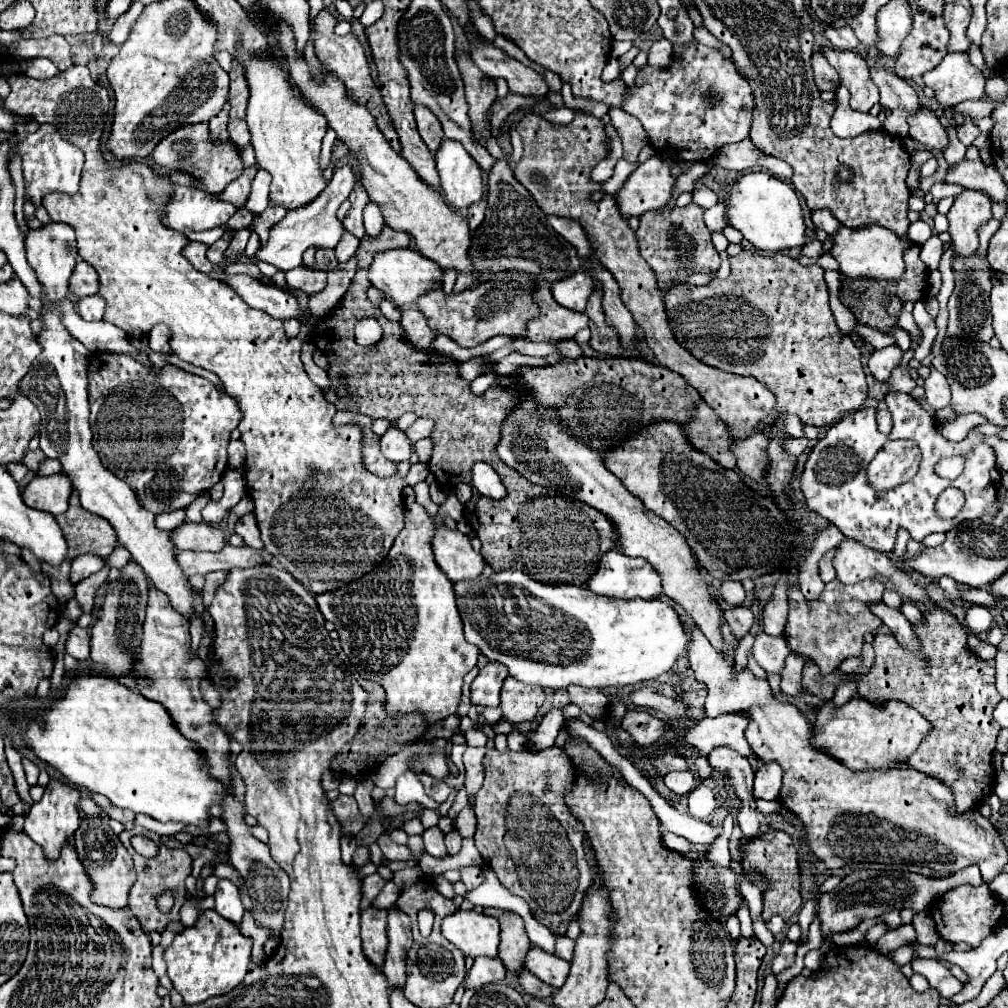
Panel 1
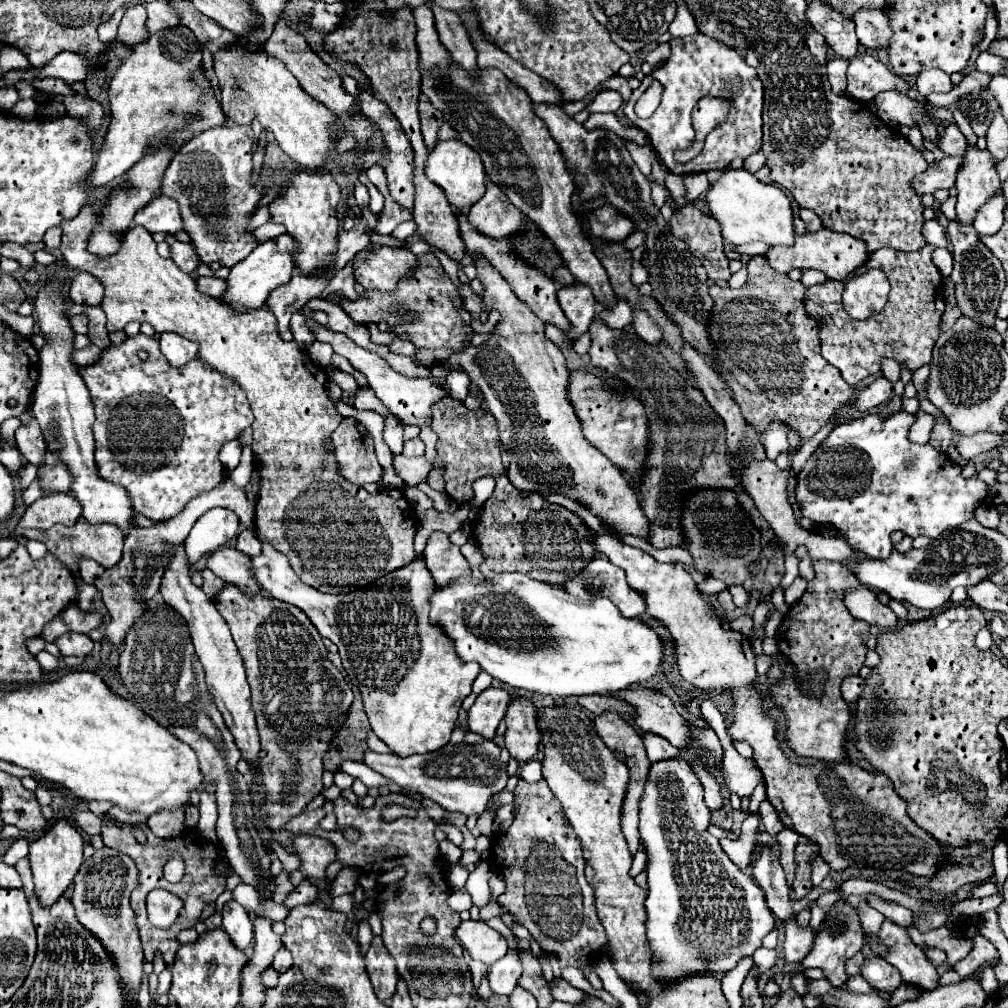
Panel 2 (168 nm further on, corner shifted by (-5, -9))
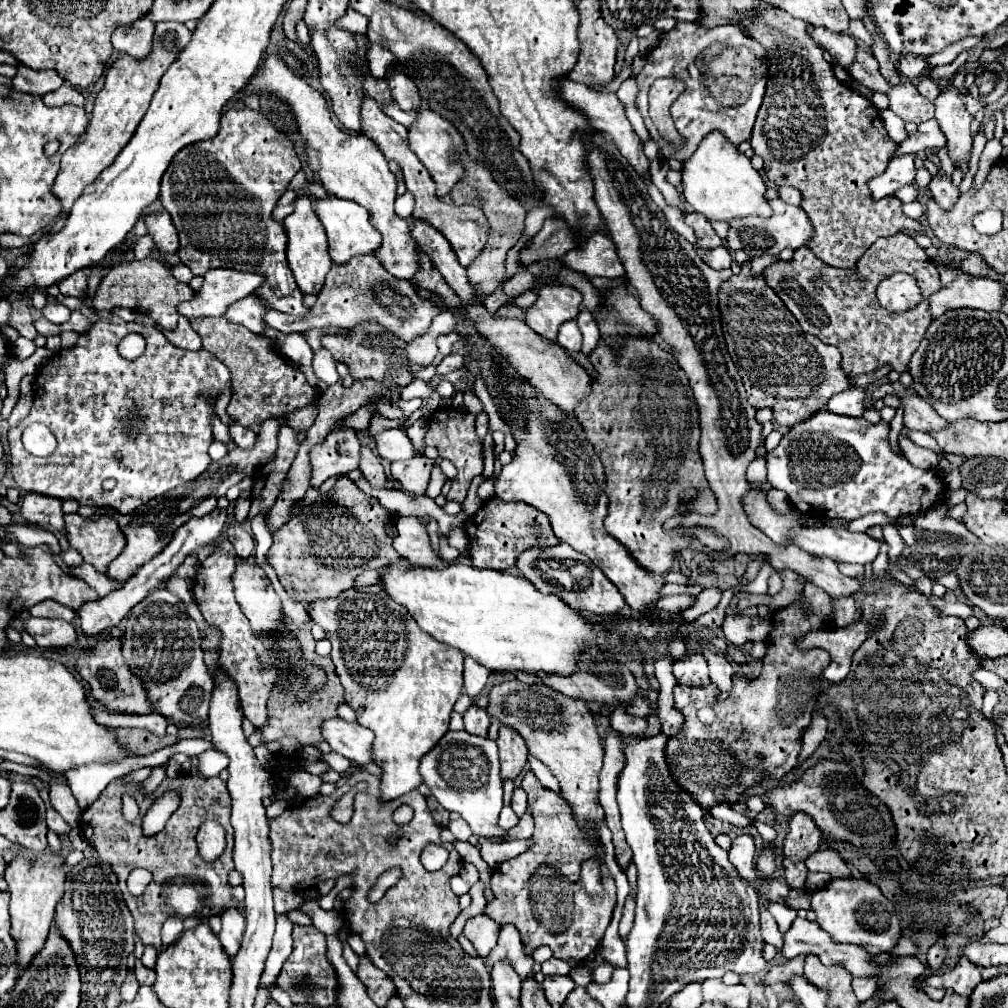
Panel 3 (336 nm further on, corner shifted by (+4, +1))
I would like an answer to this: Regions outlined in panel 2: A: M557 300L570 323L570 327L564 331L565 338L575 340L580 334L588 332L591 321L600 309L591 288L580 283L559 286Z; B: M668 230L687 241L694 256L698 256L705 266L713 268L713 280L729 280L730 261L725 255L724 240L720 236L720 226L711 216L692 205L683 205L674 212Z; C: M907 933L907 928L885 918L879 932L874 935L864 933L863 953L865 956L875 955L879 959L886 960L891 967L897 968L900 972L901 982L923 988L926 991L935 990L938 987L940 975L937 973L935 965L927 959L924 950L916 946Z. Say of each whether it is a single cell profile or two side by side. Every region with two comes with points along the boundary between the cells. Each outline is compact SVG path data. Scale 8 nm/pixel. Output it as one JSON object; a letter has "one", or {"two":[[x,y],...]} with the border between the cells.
{"A":"one","B":"one","C":"one"}

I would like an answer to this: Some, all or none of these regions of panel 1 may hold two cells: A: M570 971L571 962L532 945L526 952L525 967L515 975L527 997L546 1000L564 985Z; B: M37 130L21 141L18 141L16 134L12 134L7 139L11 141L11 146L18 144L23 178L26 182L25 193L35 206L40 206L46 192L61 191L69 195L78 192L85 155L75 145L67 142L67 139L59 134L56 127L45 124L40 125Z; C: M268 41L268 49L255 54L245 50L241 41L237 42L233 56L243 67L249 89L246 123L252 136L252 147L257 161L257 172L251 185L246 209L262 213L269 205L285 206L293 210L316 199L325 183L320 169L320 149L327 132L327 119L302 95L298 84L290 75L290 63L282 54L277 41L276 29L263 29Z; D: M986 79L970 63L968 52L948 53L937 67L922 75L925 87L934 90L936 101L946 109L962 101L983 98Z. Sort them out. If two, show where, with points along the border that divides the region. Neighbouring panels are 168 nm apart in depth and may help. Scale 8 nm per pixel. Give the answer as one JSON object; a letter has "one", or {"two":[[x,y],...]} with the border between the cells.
{"A":{"two":[[525,966],[540,978],[555,989]]},"B":"one","C":{"two":[[258,168],[261,167],[270,174],[271,181],[268,189],[268,201],[271,204]]},"D":"one"}

